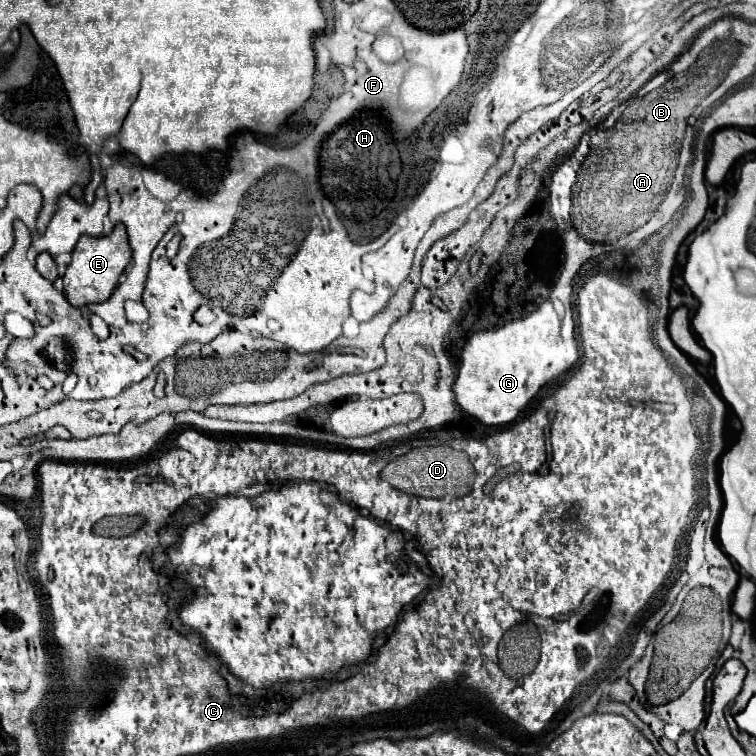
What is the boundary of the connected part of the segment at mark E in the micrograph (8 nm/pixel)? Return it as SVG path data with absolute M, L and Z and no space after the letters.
M116 224L108 236L82 236L72 250L72 260L66 268L64 294L72 306L84 306L92 302L106 302L114 292L120 274L132 260L132 250L128 244L128 234L122 224Z

